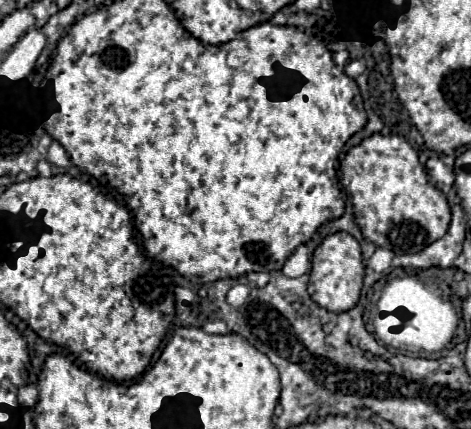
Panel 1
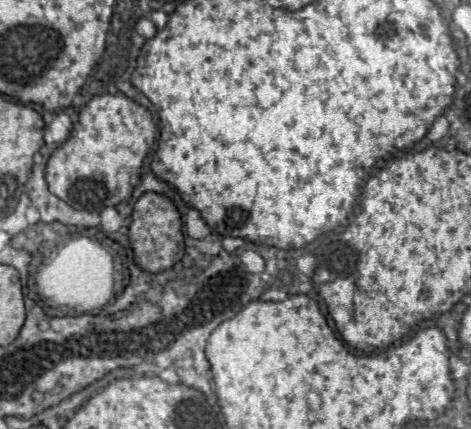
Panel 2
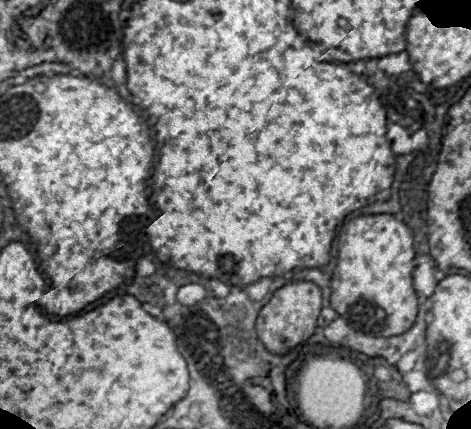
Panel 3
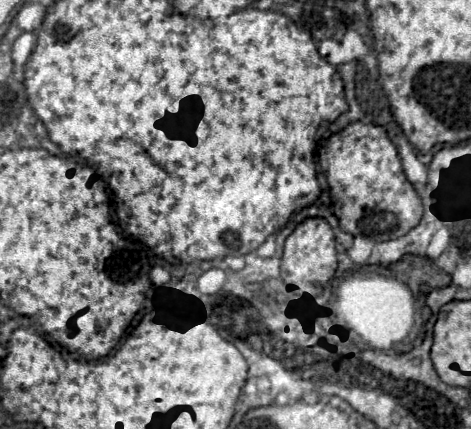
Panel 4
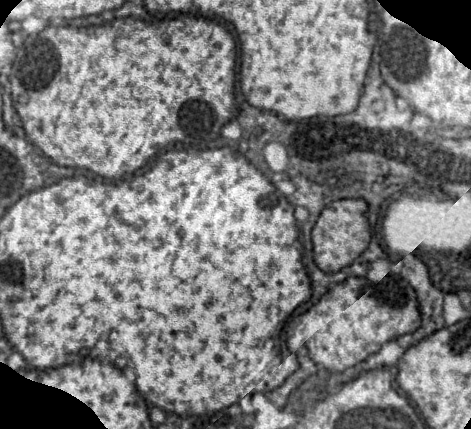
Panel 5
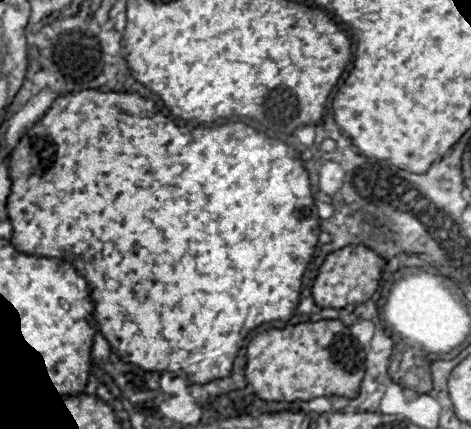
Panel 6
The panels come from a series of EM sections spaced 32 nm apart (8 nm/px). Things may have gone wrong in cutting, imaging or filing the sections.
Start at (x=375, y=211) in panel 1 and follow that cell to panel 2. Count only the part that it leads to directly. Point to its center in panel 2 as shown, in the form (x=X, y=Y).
(x=99, y=167)

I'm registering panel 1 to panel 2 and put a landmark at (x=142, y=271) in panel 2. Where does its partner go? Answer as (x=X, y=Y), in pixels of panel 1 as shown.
(x=348, y=309)

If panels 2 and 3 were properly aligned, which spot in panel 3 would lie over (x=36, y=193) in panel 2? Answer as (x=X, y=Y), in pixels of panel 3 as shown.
(x=411, y=345)

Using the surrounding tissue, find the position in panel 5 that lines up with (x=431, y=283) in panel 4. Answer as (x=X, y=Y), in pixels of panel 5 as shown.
(x=469, y=271)

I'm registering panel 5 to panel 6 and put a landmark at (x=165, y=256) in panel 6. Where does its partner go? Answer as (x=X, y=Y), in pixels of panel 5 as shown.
(x=170, y=306)

